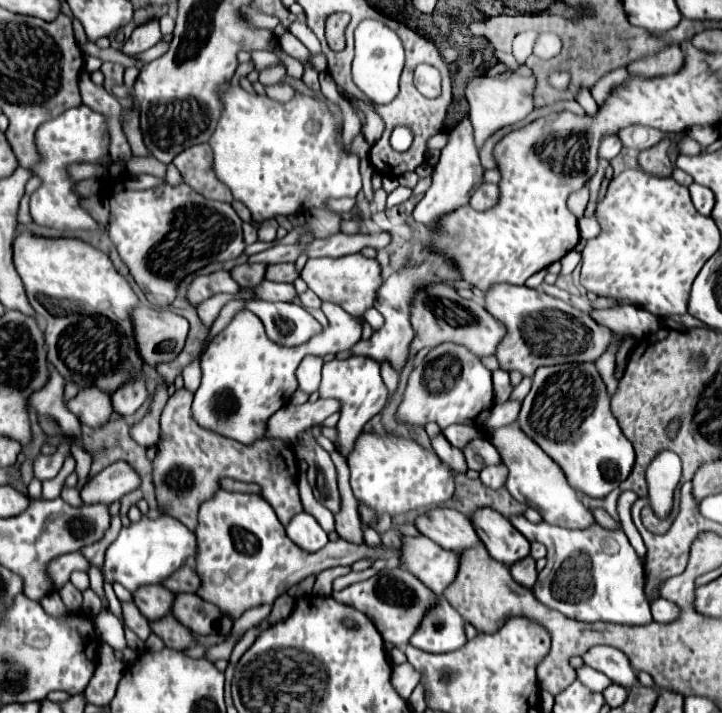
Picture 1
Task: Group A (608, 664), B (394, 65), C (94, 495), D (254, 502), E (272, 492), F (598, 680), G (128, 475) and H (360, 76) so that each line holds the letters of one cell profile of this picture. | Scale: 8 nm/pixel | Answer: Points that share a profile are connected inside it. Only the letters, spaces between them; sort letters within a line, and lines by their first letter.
A
B H
C G
D
E
F

